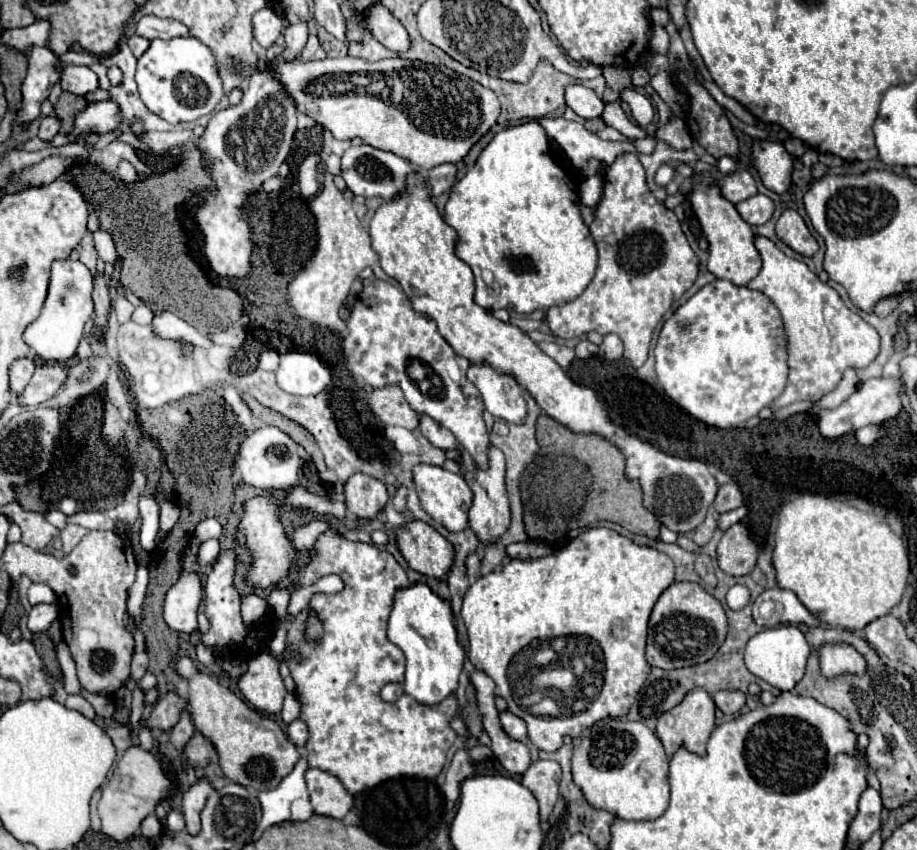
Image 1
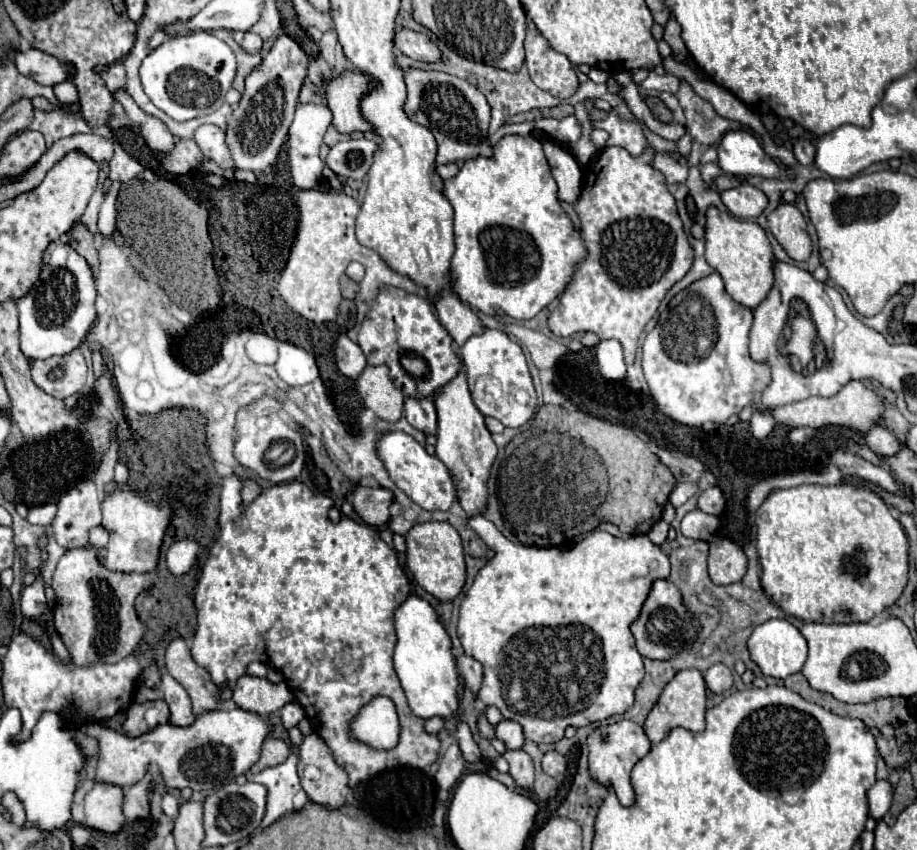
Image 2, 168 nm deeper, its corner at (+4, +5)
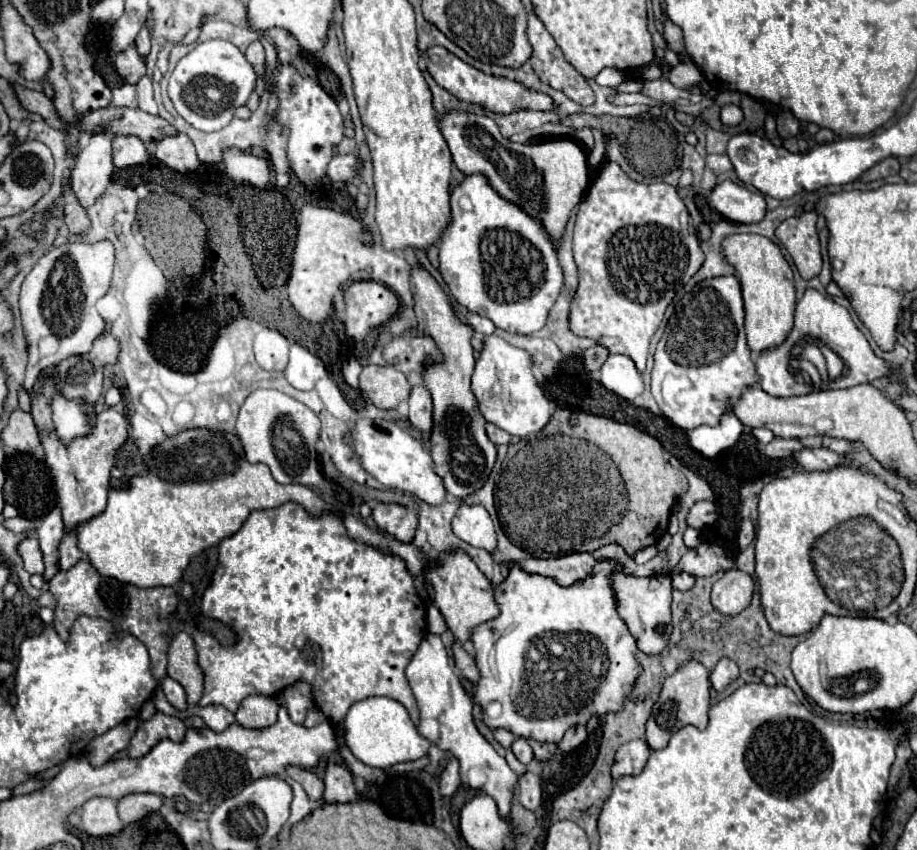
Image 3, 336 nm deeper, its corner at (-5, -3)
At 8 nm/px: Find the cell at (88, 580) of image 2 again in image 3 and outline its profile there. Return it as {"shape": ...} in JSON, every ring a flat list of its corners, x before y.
{"shape":[[87,558,79,560,73,568,65,572,57,572,49,580,49,590,57,600,55,606,55,622,53,628,57,634,67,640,69,628,75,622,77,616,99,616,105,620,111,620,119,632,131,632,135,638,139,638,147,648,151,658,152,673,161,681,167,675,167,634,171,629,172,614,176,611,179,598,173,588,149,588,139,590,131,584,121,584,117,580,105,580,97,574,97,570,87,562]]}

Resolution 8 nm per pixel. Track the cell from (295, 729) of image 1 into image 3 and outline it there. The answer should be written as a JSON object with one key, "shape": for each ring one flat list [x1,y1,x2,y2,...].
{"shape":[[299,680,291,686,287,686,279,696,277,696,277,704,279,706,285,706,291,720,295,724,303,724,305,716,307,716,307,710,311,710,315,706,315,700,313,700,313,688,311,684]]}

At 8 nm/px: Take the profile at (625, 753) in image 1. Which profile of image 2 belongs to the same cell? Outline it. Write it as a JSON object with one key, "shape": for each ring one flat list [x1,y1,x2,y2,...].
{"shape":[[618,720,614,724,598,724,588,740,588,770,590,776,606,786,606,788,614,788,618,800,622,806,634,806,634,788,630,786,630,770,634,768,634,764,644,758,650,752,652,742,646,738,646,732,642,730,642,726,638,726,632,720]]}

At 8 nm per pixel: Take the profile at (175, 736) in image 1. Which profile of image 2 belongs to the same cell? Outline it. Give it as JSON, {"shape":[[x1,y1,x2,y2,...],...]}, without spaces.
{"shape":[[162,674,160,690,162,690,162,698,170,706,170,724,190,726,196,720,196,716,192,714,190,696,186,694,186,690,170,674]]}

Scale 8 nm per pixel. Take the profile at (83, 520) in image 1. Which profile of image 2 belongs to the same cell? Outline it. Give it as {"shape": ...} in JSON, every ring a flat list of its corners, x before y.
{"shape":[[44,504,44,506,36,506,30,510,28,514,28,522,32,524,50,524,54,520,56,514,56,504]]}

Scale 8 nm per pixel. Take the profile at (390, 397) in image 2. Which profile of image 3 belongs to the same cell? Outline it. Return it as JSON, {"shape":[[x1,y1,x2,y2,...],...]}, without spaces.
{"shape":[[373,364,363,366,359,374,359,388,381,410,397,408,397,404,411,392,411,384,401,370,397,370,395,366]]}

